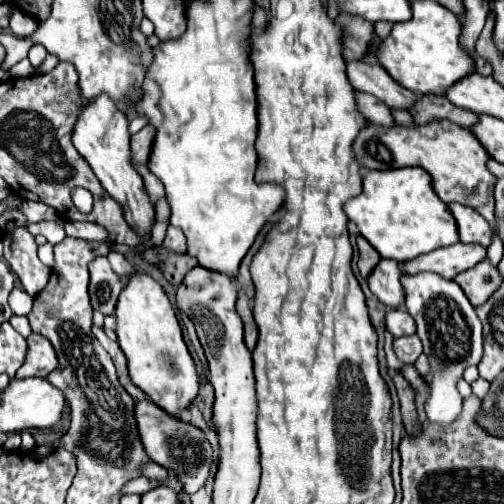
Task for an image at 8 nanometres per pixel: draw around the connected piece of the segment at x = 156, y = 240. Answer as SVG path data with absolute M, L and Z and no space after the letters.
M169 221L155 223L152 229L153 237L151 239L151 245L155 246L162 245L168 226L169 226Z

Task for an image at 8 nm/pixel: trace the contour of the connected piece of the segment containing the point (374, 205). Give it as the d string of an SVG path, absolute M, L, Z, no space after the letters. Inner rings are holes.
M403 167L403 169L387 169L387 171L367 171L363 177L363 191L355 197L355 203L345 203L348 219L355 221L361 235L377 249L381 257L395 259L397 263L411 261L423 253L433 249L453 245L459 241L457 223L449 207L435 195L431 185L431 175L421 167Z

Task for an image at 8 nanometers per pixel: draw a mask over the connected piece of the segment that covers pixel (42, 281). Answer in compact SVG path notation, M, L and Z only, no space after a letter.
M24 227L5 231L1 241L4 259L10 269L19 277L23 289L35 297L49 281L49 267L45 267L37 257L38 244L34 236Z

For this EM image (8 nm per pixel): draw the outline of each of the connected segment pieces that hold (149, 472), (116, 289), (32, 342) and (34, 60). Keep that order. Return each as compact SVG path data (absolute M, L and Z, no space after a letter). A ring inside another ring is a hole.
M147 463L141 473L143 473L147 479L151 479L151 481L161 481L161 483L167 481L167 469L159 467L157 463Z
M95 257L89 263L89 275L89 297L93 309L101 311L103 315L113 315L117 297L125 287L127 277L119 277L117 273L113 273L107 257Z
M33 333L27 339L27 343L29 343L27 359L25 359L23 367L17 371L17 379L49 375L51 371L55 371L59 367L55 349L53 349L53 345L51 345L51 341L47 337Z
M33 45L33 47L29 49L29 61L31 61L31 65L33 65L35 69L45 61L45 57L47 57L47 51L45 51L43 45Z

